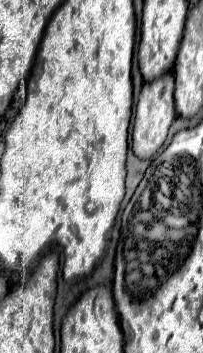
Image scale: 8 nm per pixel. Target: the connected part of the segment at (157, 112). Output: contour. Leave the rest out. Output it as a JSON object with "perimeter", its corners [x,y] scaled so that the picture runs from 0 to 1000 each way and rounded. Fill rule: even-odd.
{"perimeter":[[[808,207],[788,224],[759,224],[749,235],[709,235],[700,258],[680,269],[680,292],[660,309],[660,360],[650,360],[650,428],[690,450],[749,450],[778,422],[808,411],[828,360],[867,337],[867,309],[857,309],[857,212]]]}

